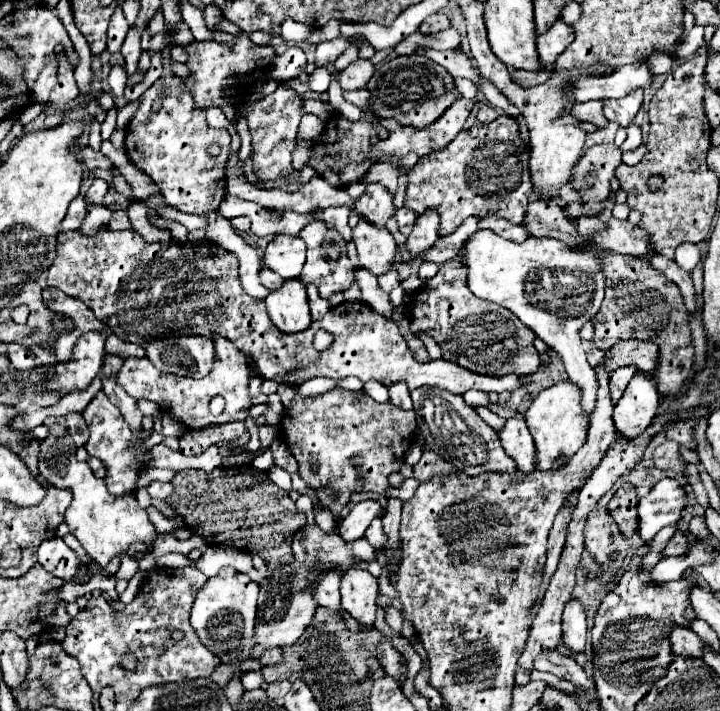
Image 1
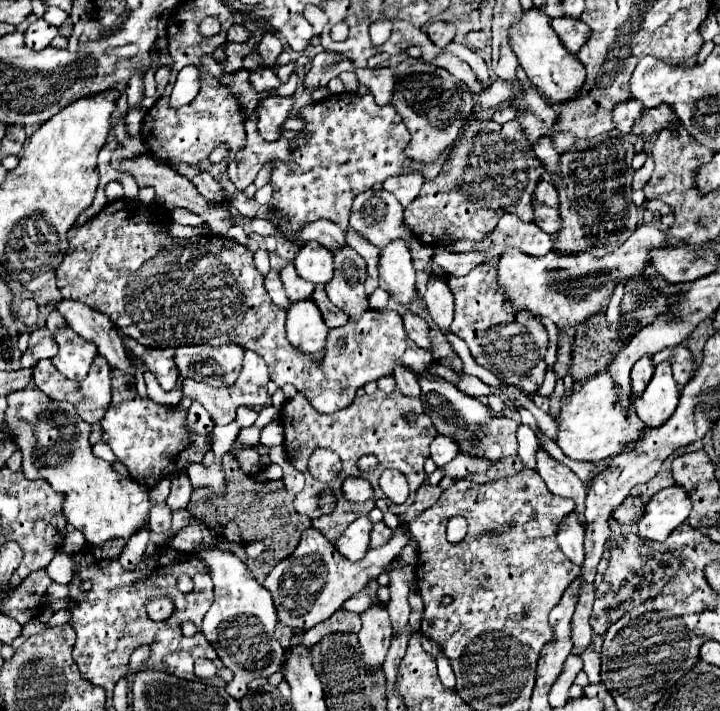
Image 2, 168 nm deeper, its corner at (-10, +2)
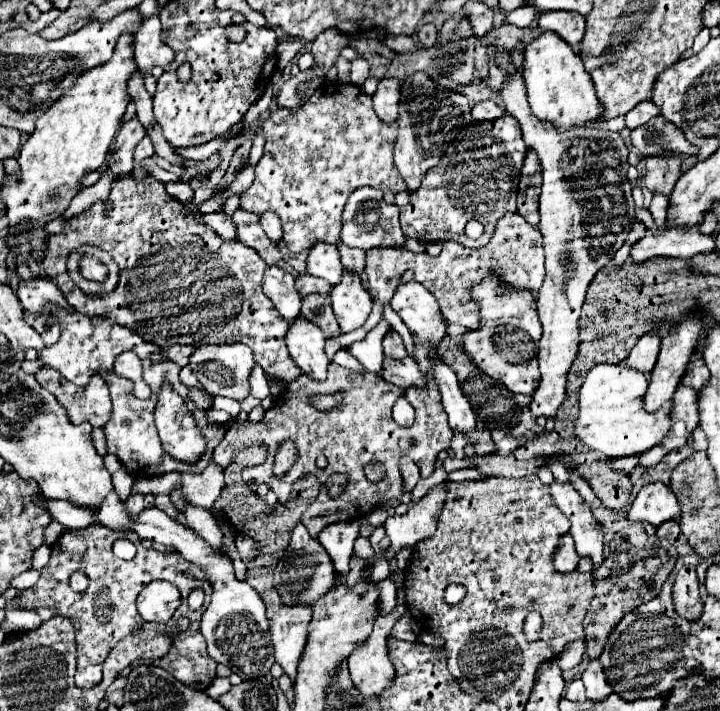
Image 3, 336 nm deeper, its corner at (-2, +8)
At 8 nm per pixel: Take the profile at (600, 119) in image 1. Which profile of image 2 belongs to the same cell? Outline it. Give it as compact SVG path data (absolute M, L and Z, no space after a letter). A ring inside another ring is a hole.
M636 100L618 102L618 104L612 108L612 120L614 120L616 128L618 128L622 134L628 134L630 128L632 128L632 122L640 116L640 110L644 110L644 106L640 106L640 102L636 102Z

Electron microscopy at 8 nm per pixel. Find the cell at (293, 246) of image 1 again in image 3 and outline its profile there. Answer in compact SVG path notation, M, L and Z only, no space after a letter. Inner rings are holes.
M316 244L316 248L310 250L306 264L308 264L308 274L320 276L334 286L342 280L344 266L340 262L338 248L332 244Z

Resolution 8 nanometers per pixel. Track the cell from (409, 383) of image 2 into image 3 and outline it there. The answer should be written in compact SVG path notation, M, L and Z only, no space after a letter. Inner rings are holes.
M390 330L384 338L384 356L388 358L404 358L408 352L404 348L404 340L396 330Z

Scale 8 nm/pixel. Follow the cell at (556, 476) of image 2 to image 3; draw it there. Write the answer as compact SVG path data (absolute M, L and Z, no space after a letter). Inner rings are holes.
M554 482L550 484L550 492L556 500L556 506L570 518L572 528L570 534L576 540L576 552L580 558L592 560L592 570L596 570L604 562L602 552L602 528L592 516L590 506L582 500L582 496L570 484Z

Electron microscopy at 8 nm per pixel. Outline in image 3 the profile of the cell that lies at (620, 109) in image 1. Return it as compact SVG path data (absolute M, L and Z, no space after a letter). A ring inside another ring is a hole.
M662 116L632 130L632 144L642 156L666 156L666 154L698 154L698 148L684 138L684 132L676 124L668 124Z

